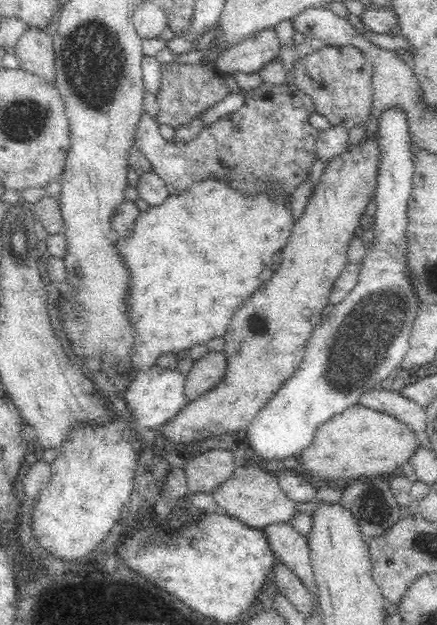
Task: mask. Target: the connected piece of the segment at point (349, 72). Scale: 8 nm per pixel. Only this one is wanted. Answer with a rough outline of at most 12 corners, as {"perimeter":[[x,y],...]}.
{"perimeter":[[356,48],[306,55],[292,82],[351,129],[371,108],[373,66]]}

